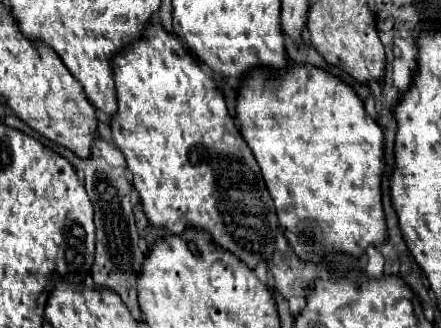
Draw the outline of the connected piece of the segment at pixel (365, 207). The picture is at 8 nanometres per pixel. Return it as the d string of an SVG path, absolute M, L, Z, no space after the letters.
M296 65L280 73L256 69L242 83L236 115L240 119L240 133L252 147L274 199L282 233L302 261L322 263L330 253L360 257L370 245L382 245L388 239L382 207L384 133L372 117L366 117L364 103L352 87L328 71L310 65Z

